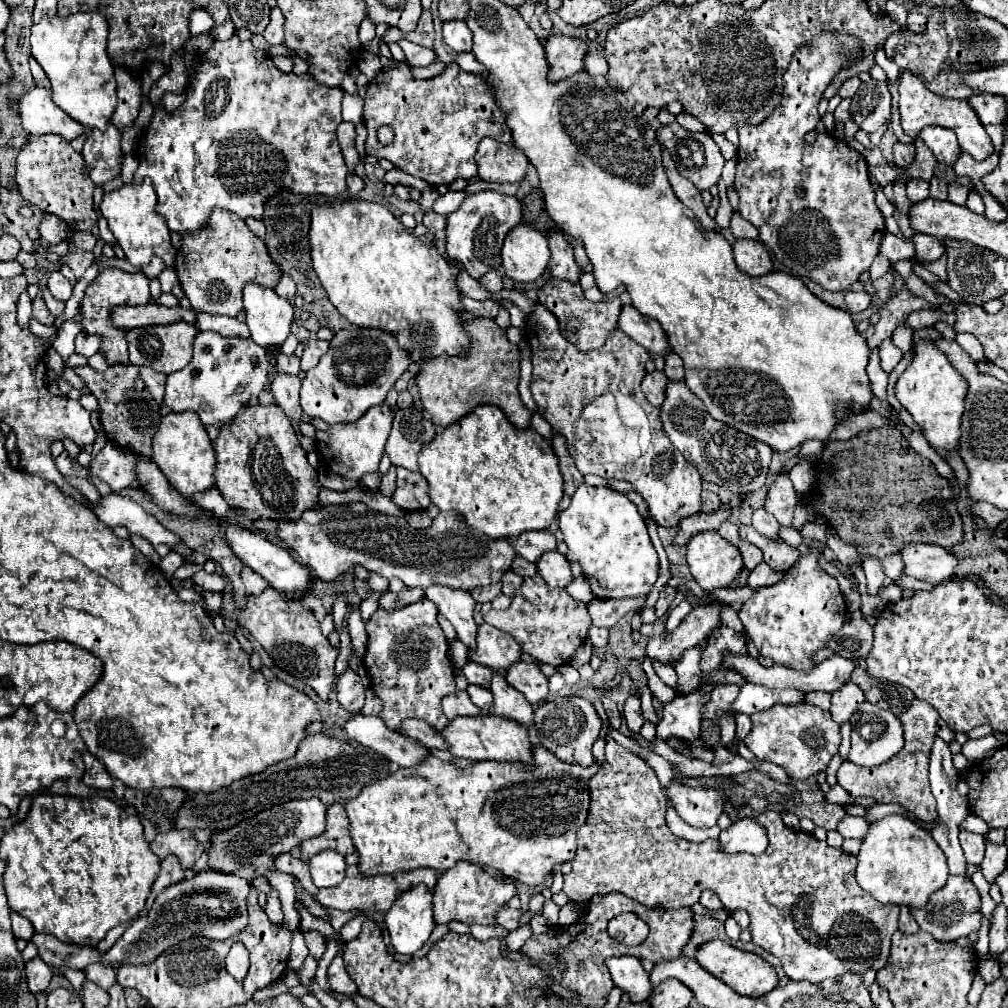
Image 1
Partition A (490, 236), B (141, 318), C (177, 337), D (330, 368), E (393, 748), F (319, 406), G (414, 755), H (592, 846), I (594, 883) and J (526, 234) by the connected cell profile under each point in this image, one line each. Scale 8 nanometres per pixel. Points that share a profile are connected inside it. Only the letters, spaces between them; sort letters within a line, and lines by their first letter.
A
B
C
D F
E G
H I
J

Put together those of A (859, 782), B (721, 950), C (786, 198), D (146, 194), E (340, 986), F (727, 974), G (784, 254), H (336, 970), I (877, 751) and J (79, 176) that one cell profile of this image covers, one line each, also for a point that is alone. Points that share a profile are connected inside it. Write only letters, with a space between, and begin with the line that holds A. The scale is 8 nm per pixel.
A
B F
C G
D
E H
I
J

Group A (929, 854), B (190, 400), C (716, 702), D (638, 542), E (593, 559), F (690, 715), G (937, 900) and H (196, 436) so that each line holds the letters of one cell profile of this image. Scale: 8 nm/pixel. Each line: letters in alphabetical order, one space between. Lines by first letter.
A
B
C
D E
F
G
H

